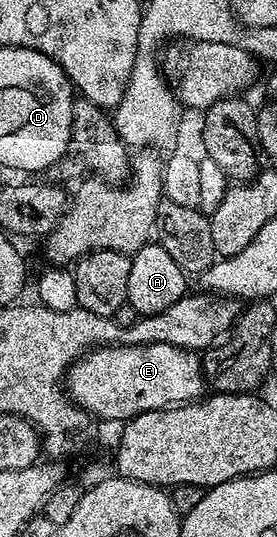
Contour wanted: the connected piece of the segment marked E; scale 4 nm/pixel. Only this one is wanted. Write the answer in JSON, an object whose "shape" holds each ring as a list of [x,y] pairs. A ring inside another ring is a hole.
{"shape":[[[143,343],[133,347],[109,345],[84,352],[68,369],[66,390],[75,406],[100,419],[127,421],[147,411],[163,411],[181,403],[199,400],[205,394],[204,365],[201,356],[169,343]]]}

